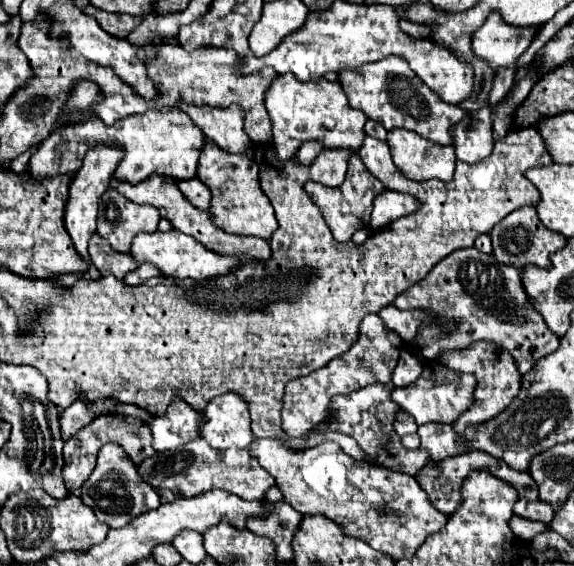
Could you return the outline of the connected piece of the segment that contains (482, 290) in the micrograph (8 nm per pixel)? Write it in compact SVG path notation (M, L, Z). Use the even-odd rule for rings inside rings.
M458 249L454 253L450 253L446 259L442 259L428 275L426 279L422 279L420 283L416 283L414 287L410 287L408 291L404 291L402 295L396 297L394 305L398 309L428 309L428 311L436 311L437 320L428 320L420 326L420 332L418 334L418 341L412 345L412 349L416 347L416 351L420 355L424 355L424 359L428 361L434 361L442 351L446 349L464 349L464 347L470 346L472 343L482 339L484 335L488 335L492 331L492 343L504 347L516 361L518 365L518 371L524 375L528 373L534 363L538 359L542 359L544 355L550 355L552 351L558 349L558 337L546 327L542 315L532 309L532 303L526 295L526 291L522 289L522 283L520 283L520 271L516 267L506 267L506 265L500 265L496 263L494 255L486 255L478 249ZM510 311L514 315L514 325L511 320L504 321L504 315ZM447 319L454 319L456 323L456 329L450 332L448 335L440 331L440 321Z

